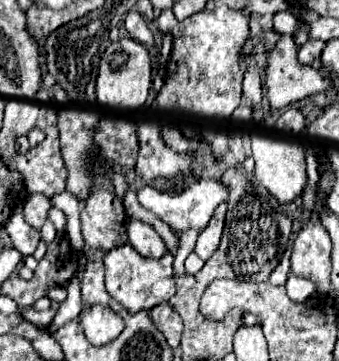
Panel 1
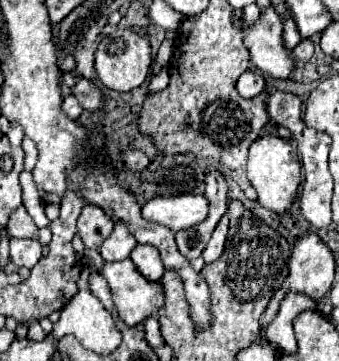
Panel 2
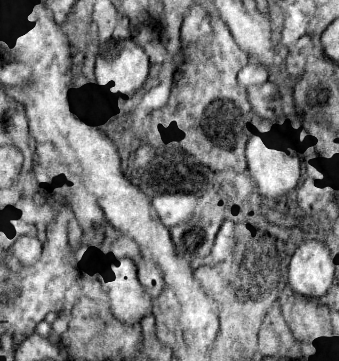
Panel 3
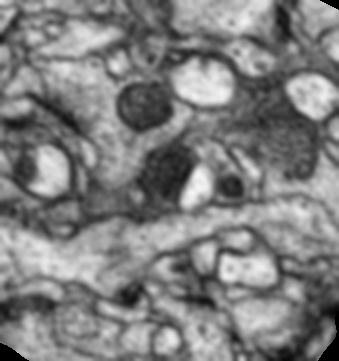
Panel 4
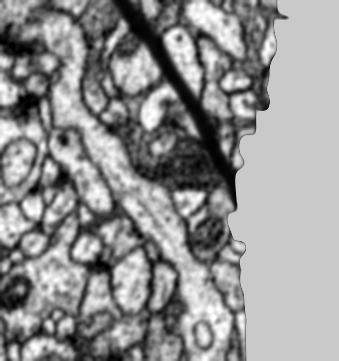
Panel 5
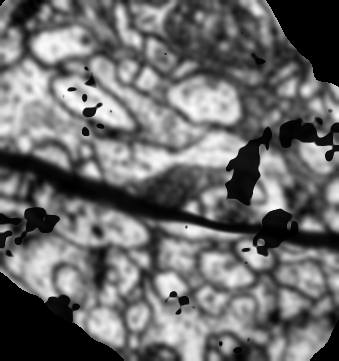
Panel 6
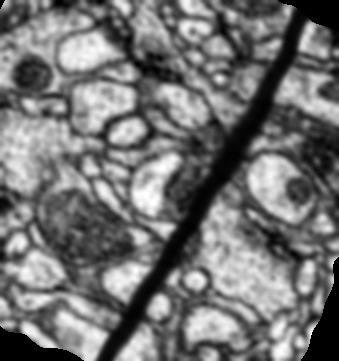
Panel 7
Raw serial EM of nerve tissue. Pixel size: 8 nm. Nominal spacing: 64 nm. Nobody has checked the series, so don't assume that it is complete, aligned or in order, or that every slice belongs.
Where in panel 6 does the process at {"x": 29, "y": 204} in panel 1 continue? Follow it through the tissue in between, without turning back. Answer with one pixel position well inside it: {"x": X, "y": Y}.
{"x": 108, "y": 325}

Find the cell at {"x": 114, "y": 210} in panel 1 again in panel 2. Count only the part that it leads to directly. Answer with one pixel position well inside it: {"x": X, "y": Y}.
{"x": 95, "y": 226}

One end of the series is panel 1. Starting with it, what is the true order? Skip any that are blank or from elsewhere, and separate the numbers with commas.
1, 7, 2, 4, 3, 5, 6

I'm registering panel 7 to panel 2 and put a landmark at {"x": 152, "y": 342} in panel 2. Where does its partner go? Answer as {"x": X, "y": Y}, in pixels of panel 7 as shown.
{"x": 47, "y": 96}

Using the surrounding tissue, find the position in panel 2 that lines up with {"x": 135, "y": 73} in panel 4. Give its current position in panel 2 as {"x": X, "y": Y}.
{"x": 249, "y": 101}

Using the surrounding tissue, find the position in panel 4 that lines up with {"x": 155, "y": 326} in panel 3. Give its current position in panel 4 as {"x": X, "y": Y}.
{"x": 292, "y": 260}

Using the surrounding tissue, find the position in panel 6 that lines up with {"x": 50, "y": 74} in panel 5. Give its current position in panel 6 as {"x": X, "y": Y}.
{"x": 14, "y": 203}

